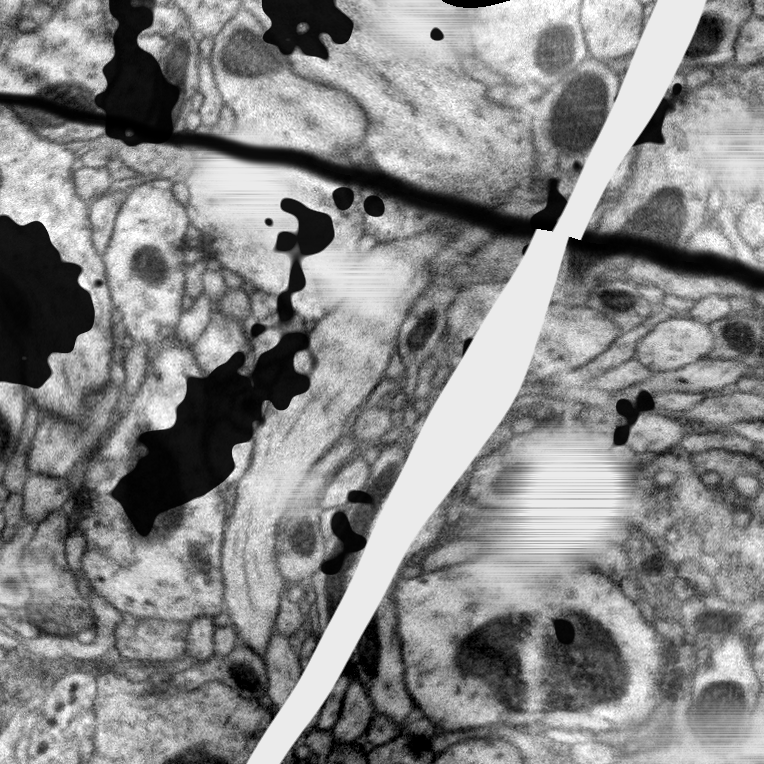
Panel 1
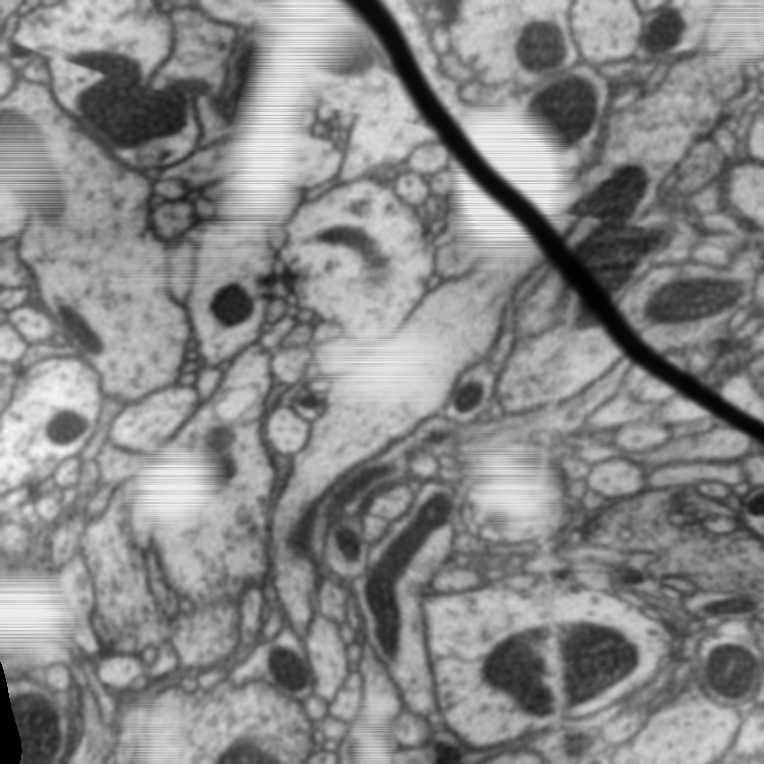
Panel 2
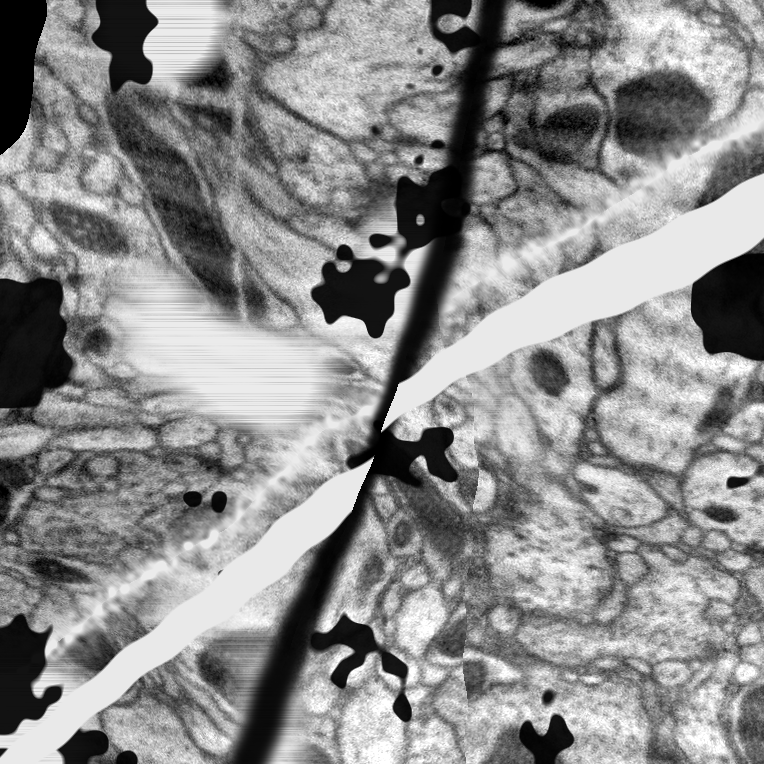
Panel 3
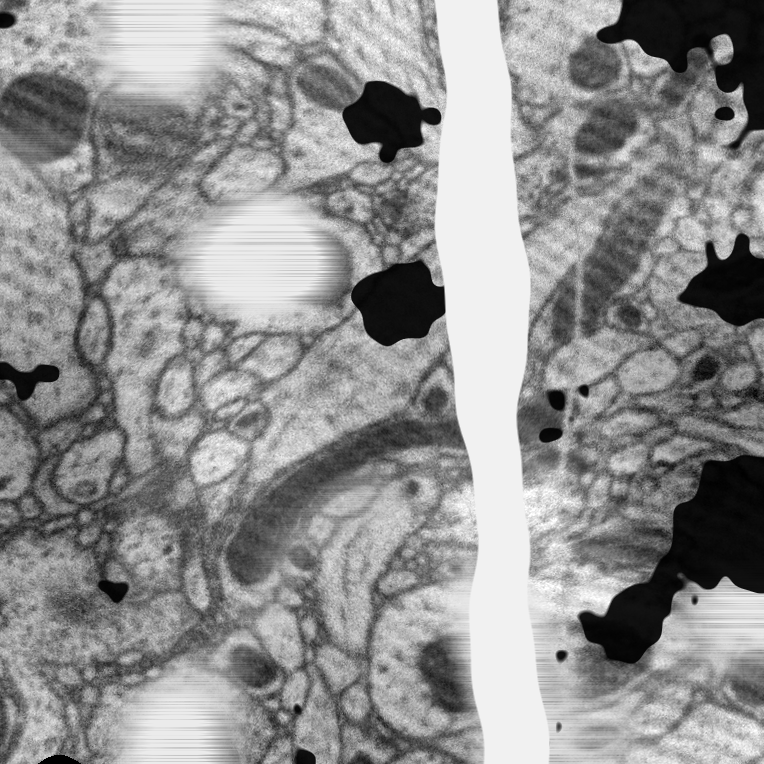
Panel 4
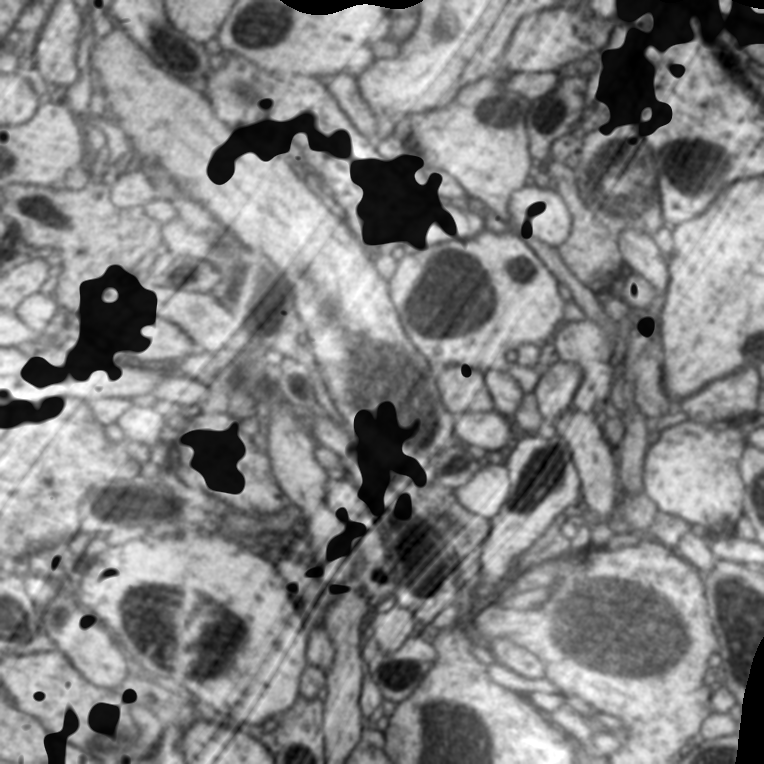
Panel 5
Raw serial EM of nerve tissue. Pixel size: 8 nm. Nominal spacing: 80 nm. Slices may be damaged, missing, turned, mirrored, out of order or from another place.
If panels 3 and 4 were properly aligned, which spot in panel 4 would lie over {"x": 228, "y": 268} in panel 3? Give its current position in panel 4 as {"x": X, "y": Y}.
{"x": 587, "y": 277}

